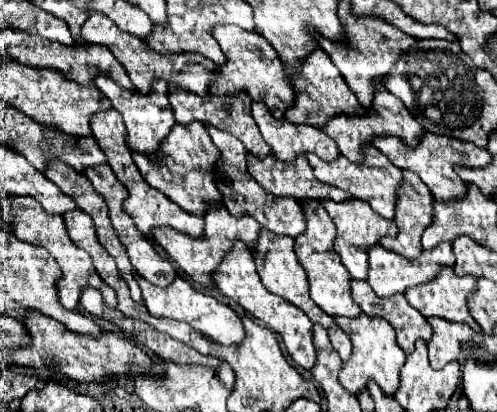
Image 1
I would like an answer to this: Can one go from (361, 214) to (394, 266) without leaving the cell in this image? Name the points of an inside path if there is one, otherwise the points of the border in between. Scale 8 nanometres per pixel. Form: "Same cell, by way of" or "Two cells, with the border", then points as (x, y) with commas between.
Two cells, with the border (368, 281), (368, 250), (370, 248), (376, 248), (376, 246), (379, 246), (380, 244)

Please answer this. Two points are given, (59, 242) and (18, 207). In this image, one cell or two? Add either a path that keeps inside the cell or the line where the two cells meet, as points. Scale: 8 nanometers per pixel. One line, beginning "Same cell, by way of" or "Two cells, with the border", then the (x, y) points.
Same cell, by way of (38, 227)

